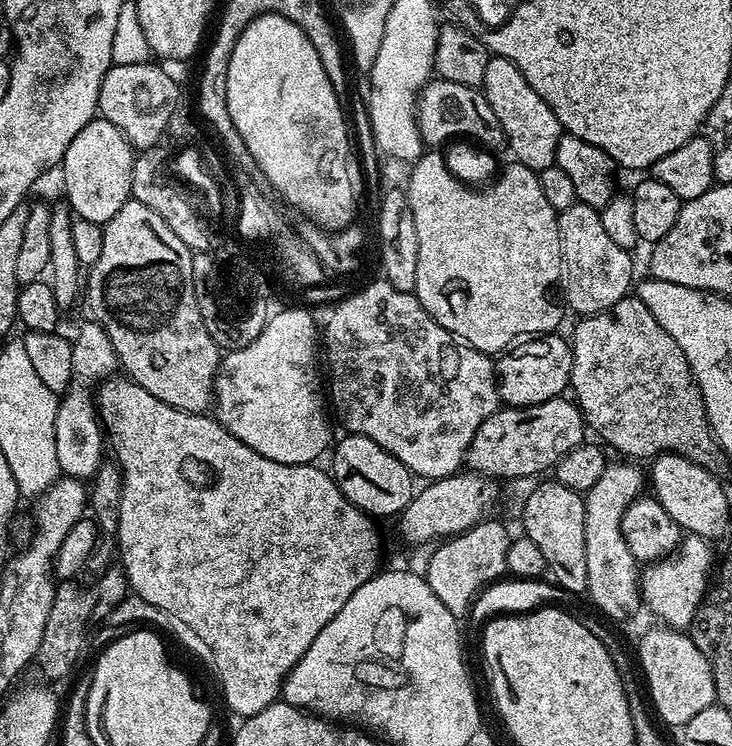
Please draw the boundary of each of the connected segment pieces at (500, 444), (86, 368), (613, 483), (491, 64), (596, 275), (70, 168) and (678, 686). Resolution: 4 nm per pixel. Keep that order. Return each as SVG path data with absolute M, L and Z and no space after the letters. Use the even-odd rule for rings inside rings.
M555 396L553 400L525 408L501 406L478 426L478 434L474 434L468 447L466 464L471 471L497 482L539 477L551 473L570 450L585 443L584 431L586 425L580 405L564 396Z
M86 320L72 341L71 366L77 383L74 382L59 399L58 412L54 420L54 446L57 447L61 473L69 479L87 481L95 477L97 470L104 463L102 450L104 448L105 451L106 442L103 427L99 421L99 413L96 411L93 391L79 384L94 386L109 379L115 375L119 360L105 328L96 321Z
M632 462L609 463L602 478L584 496L586 510L586 574L588 575L587 599L590 598L606 615L607 619L624 620L642 608L640 581L641 569L626 546L622 534L622 514L645 491L646 472Z
M489 55L482 91L486 102L490 102L490 110L494 110L498 122L502 122L506 148L516 155L513 156L515 163L537 174L555 164L562 135L560 123L558 118L554 118L554 110L550 110L550 106L538 98L534 86L522 78L518 66L514 66L514 62L505 56Z
M577 203L570 210L559 213L560 287L562 300L581 317L593 316L629 295L633 287L632 255L627 248L618 246L607 236L597 209ZM629 287L629 288L628 288ZM569 304L569 305L568 305Z
M94 118L70 142L62 161L64 168L64 196L67 207L79 219L98 225L107 224L132 195L132 162L134 149L109 120Z
M667 626L656 627L660 628L650 629L640 640L638 668L646 685L647 699L655 715L659 719L661 716L668 724L682 726L690 722L694 714L716 703L714 674L710 670L710 662L706 662L706 654L702 654L698 646L694 646L687 631Z

